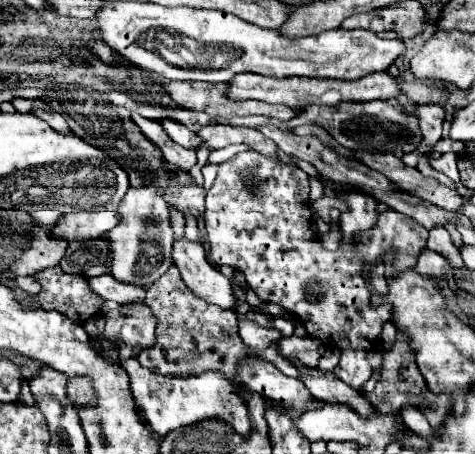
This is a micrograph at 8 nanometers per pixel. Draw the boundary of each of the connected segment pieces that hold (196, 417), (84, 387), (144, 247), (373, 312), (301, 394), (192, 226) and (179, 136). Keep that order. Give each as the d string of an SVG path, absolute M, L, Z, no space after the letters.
M129 358L127 362L123 362L123 370L131 376L131 384L135 386L137 406L147 406L147 424L157 436L165 436L179 426L191 426L207 418L229 422L239 434L247 434L251 430L247 404L239 398L235 386L221 372L203 372L199 376L185 378L161 376L143 368L137 358Z
M75 378L75 382L67 382L67 400L73 404L73 408L81 410L83 406L91 406L91 382L87 378Z
M155 186L129 188L117 212L121 214L121 220L107 234L111 240L111 250L113 250L111 276L117 282L131 282L133 286L143 286L147 290L149 284L161 278L171 266L173 230L169 226L167 202L157 194Z
M255 150L235 154L233 160L223 162L219 166L213 186L205 196L203 212L207 240L211 244L211 262L217 266L231 266L241 272L261 302L271 302L289 312L295 312L295 316L303 322L311 338L317 338L319 342L339 350L339 364L333 368L333 374L349 386L355 386L355 390L361 390L373 372L367 360L367 352L373 348L375 340L379 340L383 324L391 318L389 304L379 304L377 308L371 306L371 294L363 282L363 274L365 270L371 272L372 286L377 294L384 296L388 292L388 286L381 255L385 250L393 248L397 252L395 266L399 270L413 268L417 264L419 252L427 244L429 230L411 216L405 216L397 210L387 210L379 214L375 228L357 234L357 246L347 246L339 252L329 252L321 246L317 238L313 238L315 230L309 220L309 190L309 176L301 168L279 158L263 156Z
M247 358L239 368L239 378L251 390L259 392L261 396L269 396L271 400L287 408L295 408L301 412L319 408L319 400L309 394L299 378L285 376L271 362Z
M184 215L186 221L185 238L191 242L199 242L200 234L197 222L191 215Z
M161 118L159 120L161 126L165 128L165 132L183 148L197 148L201 144L199 138L195 138L195 132L191 132L189 128L185 128L183 124L179 124L177 120L171 118Z

